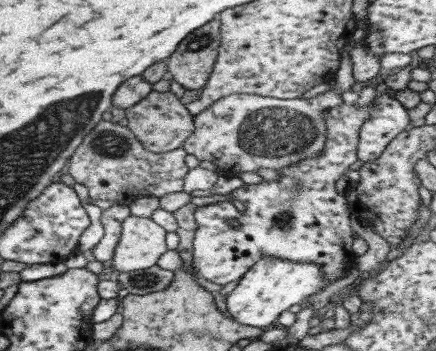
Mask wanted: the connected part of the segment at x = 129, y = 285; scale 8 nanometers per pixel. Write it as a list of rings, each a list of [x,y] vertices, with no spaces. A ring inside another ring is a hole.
[[[155,265],[143,270],[122,272],[117,276],[117,284],[122,293],[142,296],[167,287],[172,277],[174,277],[174,272]]]

